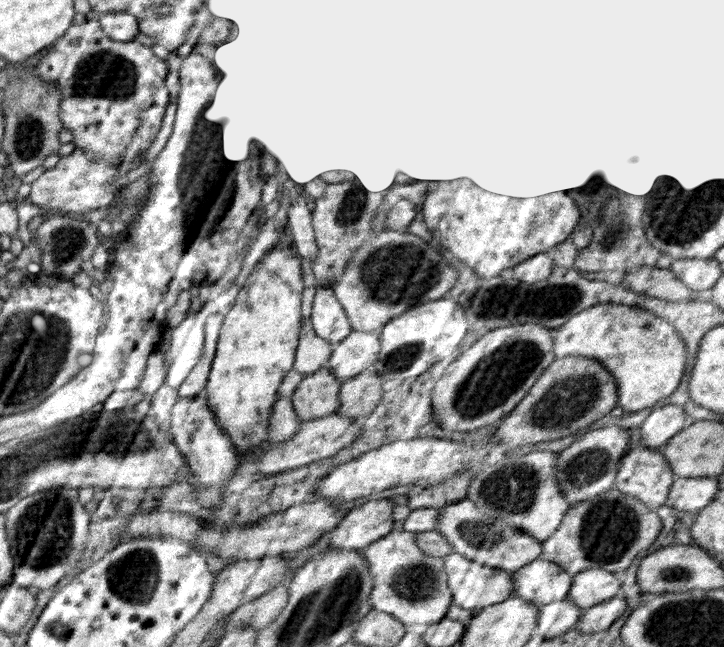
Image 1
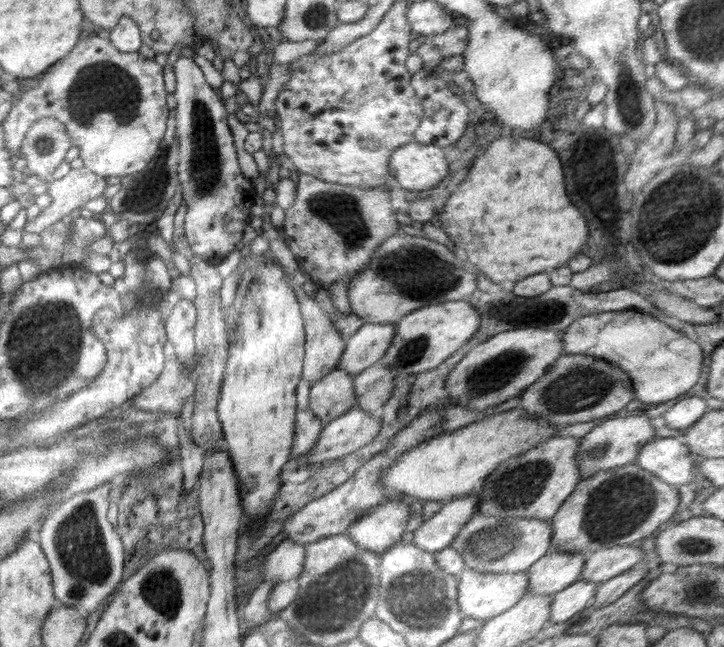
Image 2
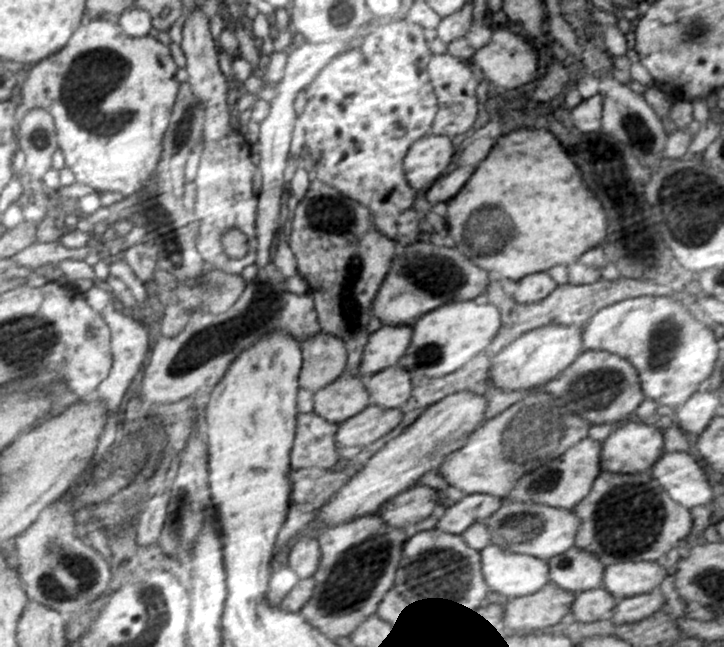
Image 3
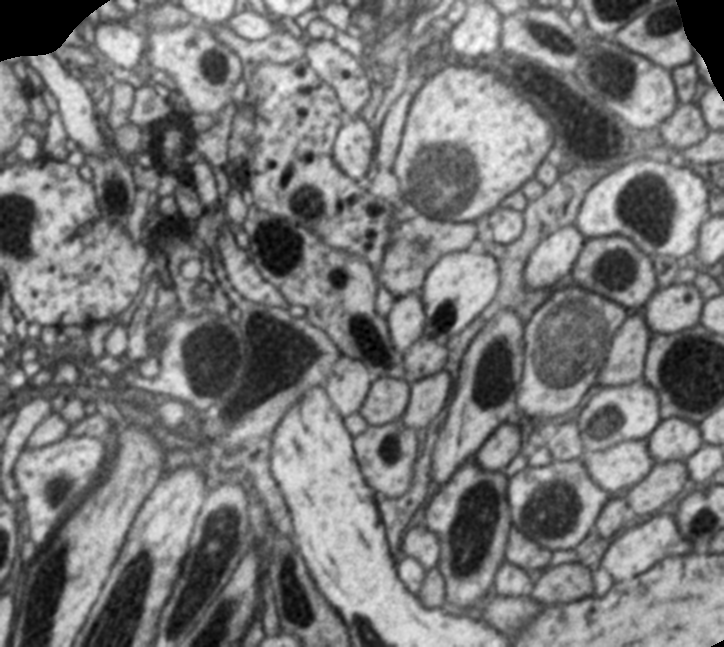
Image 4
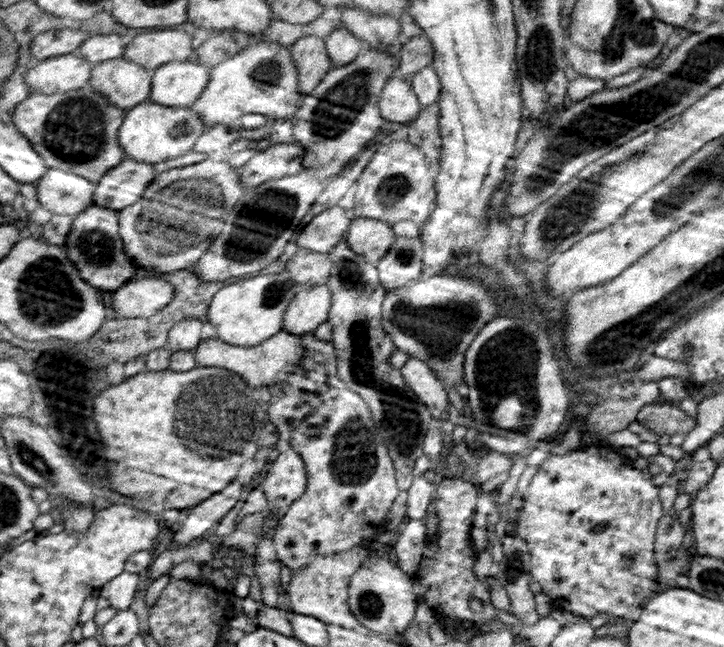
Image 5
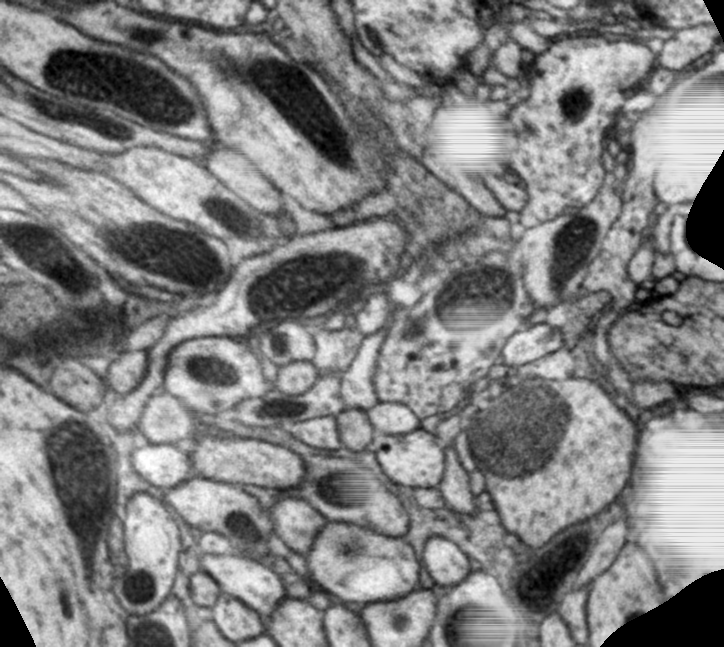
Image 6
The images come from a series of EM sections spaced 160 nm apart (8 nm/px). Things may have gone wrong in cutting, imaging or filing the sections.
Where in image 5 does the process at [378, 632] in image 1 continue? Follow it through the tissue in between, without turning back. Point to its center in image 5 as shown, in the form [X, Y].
[309, 54]

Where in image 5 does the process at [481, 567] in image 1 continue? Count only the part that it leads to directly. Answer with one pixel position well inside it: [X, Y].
[176, 84]

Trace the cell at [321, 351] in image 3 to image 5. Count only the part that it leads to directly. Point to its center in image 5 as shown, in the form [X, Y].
[399, 265]

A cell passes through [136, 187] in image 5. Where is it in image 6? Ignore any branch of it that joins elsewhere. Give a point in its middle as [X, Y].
[348, 641]

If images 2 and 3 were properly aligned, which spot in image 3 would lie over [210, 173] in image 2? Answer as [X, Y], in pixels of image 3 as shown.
[218, 181]

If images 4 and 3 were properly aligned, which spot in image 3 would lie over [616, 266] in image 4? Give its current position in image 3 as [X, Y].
[615, 385]

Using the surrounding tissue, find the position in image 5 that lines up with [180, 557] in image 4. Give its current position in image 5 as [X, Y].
[630, 198]

